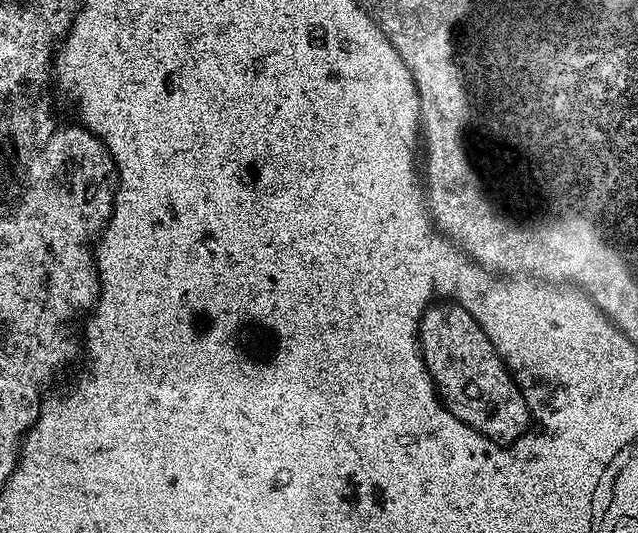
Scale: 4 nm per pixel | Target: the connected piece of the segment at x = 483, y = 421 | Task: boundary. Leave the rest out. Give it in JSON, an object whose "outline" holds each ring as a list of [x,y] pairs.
{"outline":[[[436,302],[429,307],[420,320],[418,333],[420,352],[424,356],[424,365],[428,368],[430,378],[436,384],[445,406],[455,414],[462,422],[466,422],[474,430],[478,430],[484,436],[488,436],[497,444],[511,446],[519,436],[529,431],[529,424],[524,422],[512,422],[506,416],[500,416],[504,412],[504,392],[500,387],[504,384],[504,376],[509,375],[504,358],[494,350],[494,346],[486,338],[486,334],[480,329],[480,324],[474,317],[455,302]]]}

